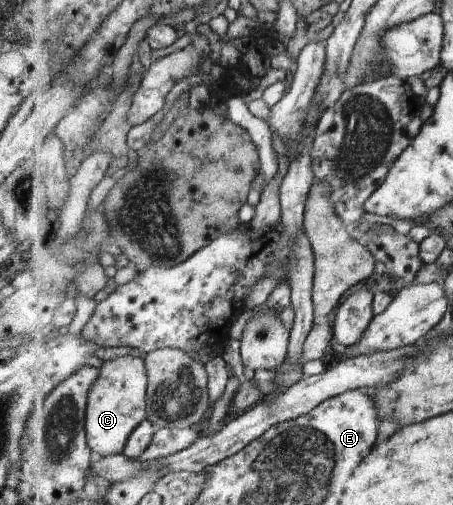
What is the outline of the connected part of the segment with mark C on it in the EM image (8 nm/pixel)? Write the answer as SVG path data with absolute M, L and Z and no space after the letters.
M127 353L102 363L98 380L87 395L86 434L93 453L101 457L124 453L133 430L148 419L147 395L148 370L141 357Z

